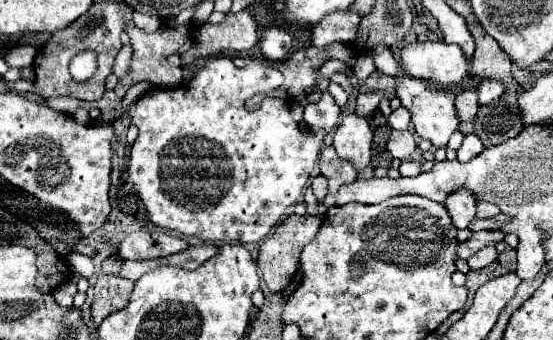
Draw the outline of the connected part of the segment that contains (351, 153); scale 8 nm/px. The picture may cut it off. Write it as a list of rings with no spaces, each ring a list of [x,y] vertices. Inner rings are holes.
[[[345,112],[343,122],[333,134],[333,148],[345,160],[351,160],[361,172],[369,166],[371,160],[371,126],[357,112]]]

